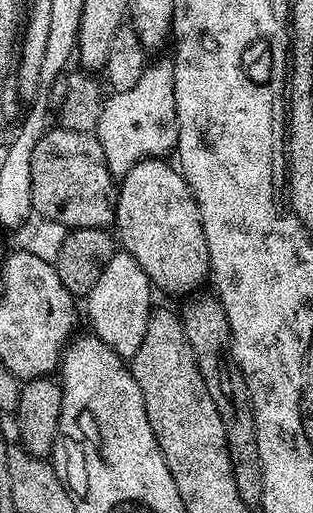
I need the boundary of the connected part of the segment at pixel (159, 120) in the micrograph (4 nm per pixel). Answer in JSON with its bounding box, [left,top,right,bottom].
[103,56,179,179]

